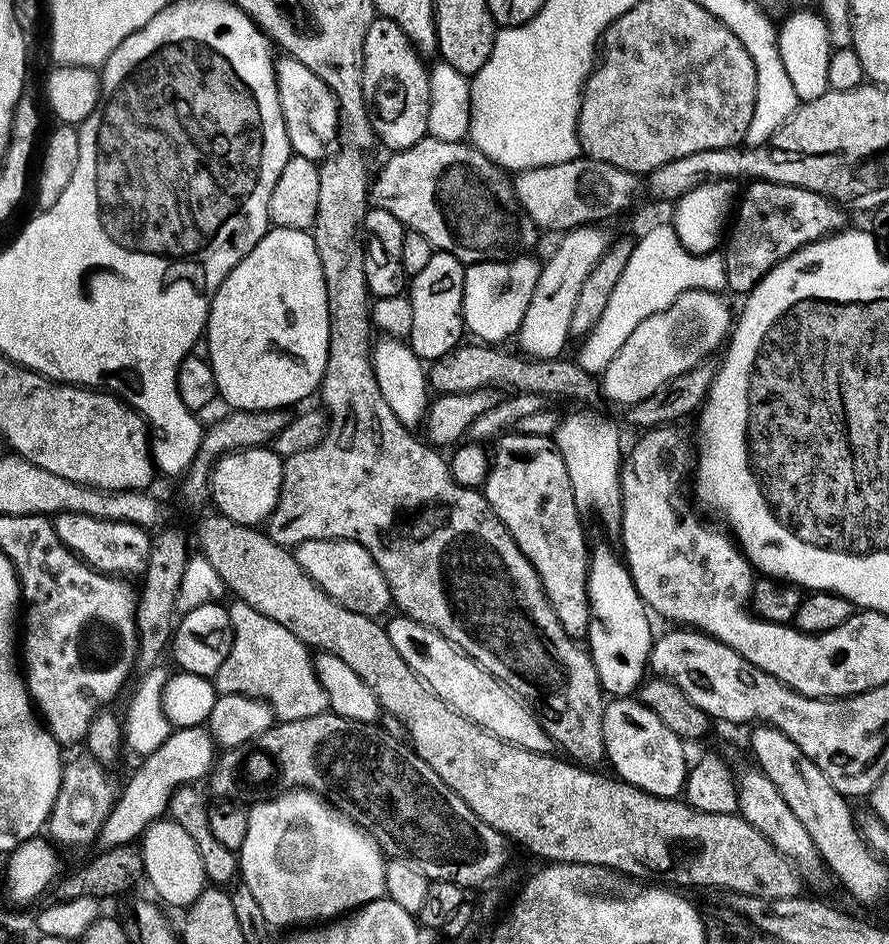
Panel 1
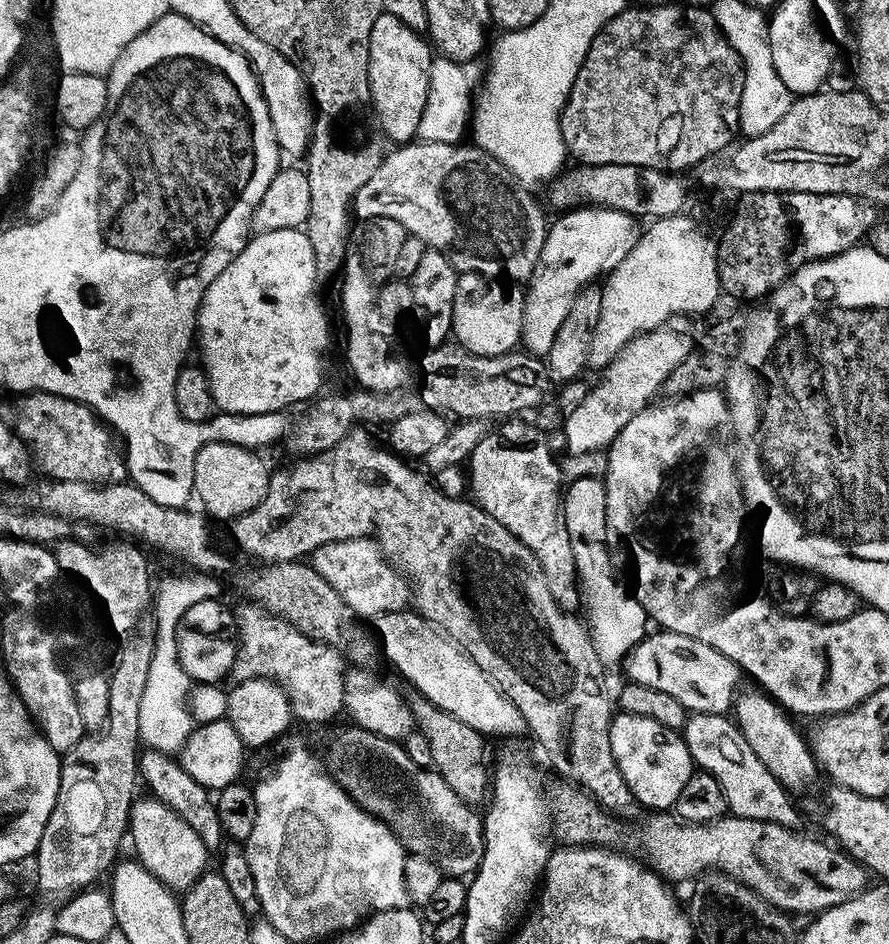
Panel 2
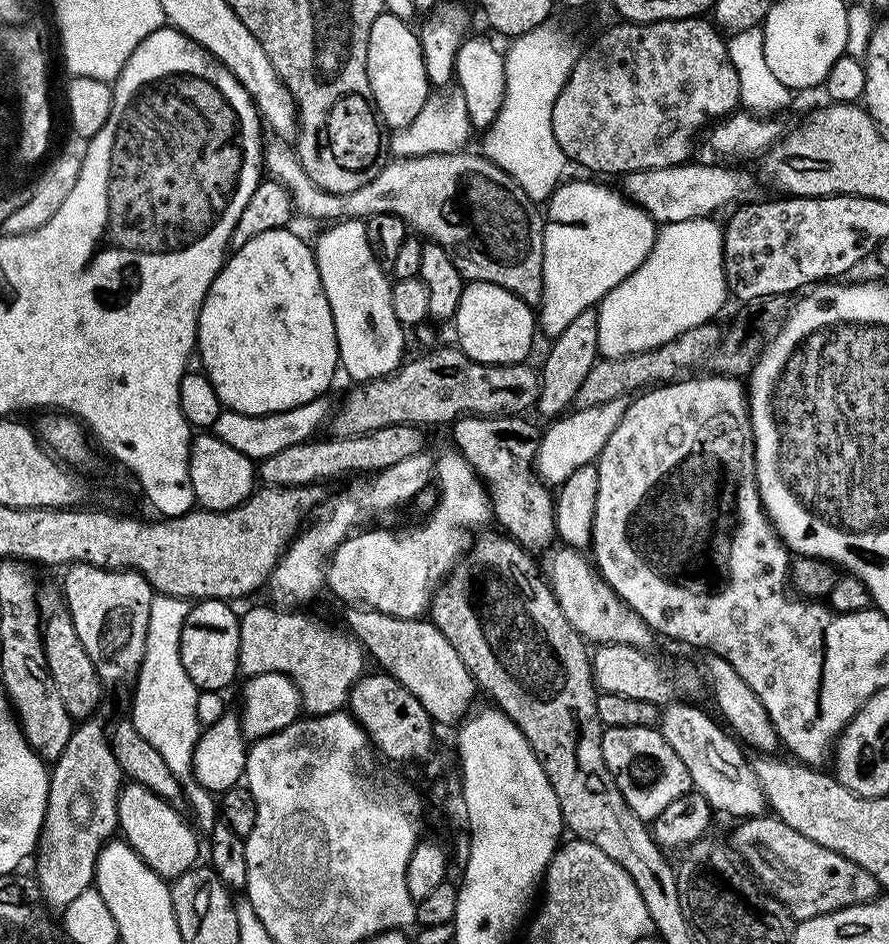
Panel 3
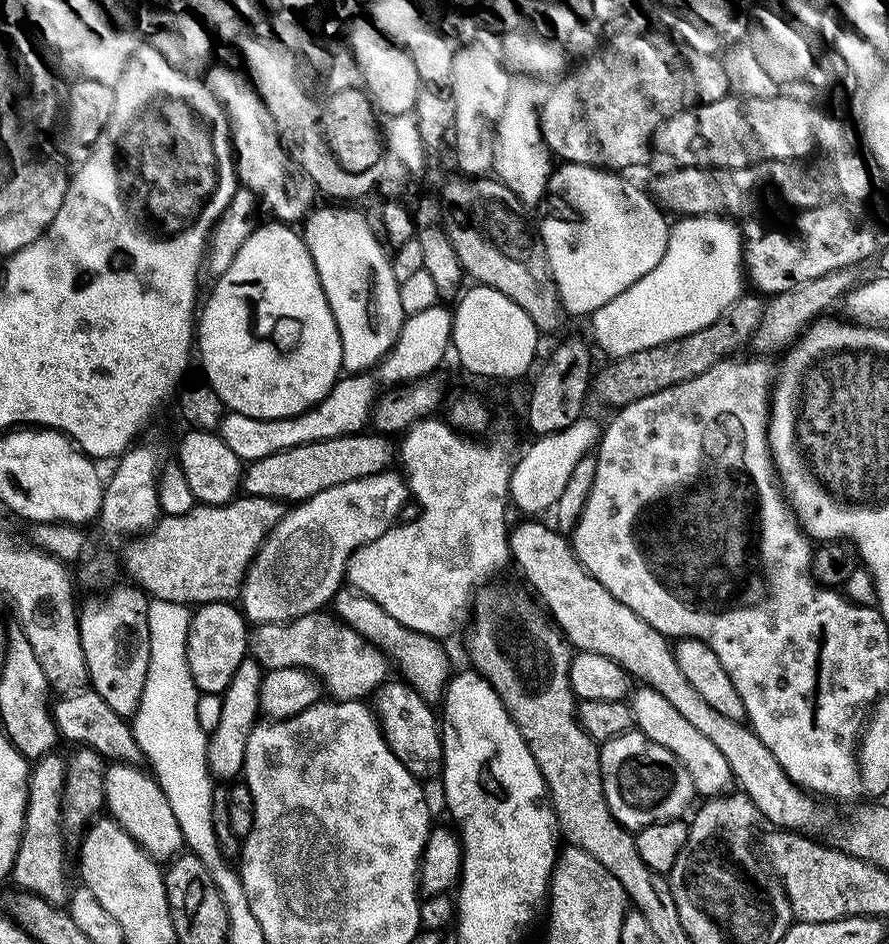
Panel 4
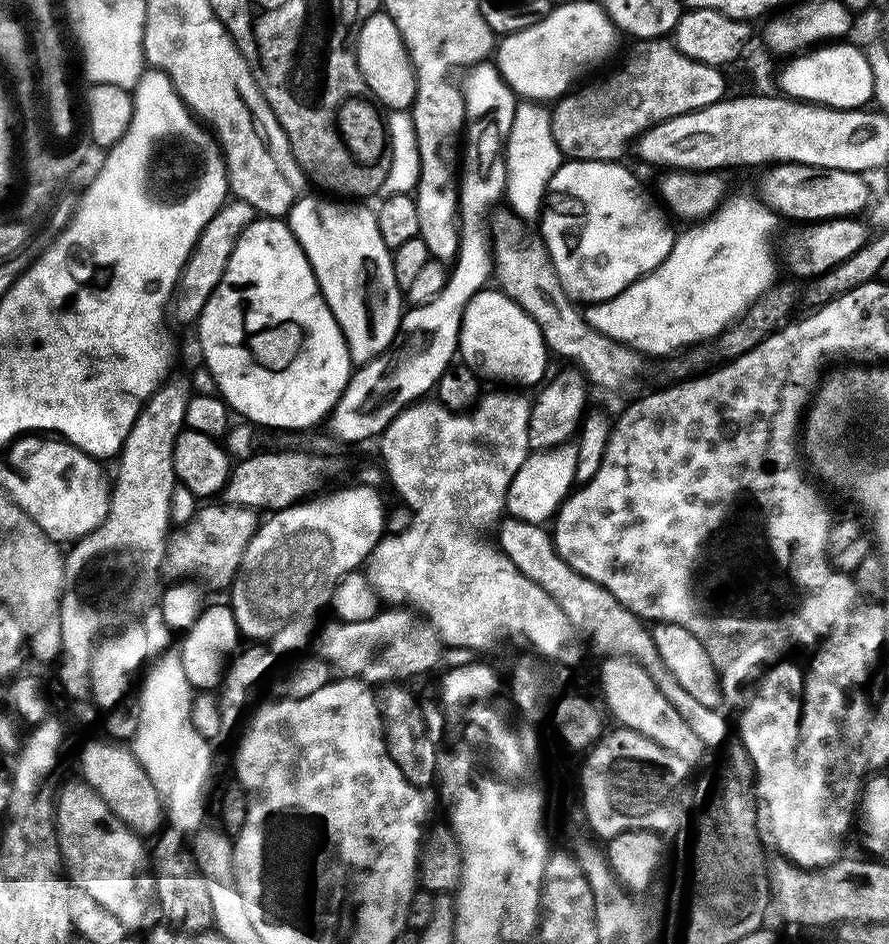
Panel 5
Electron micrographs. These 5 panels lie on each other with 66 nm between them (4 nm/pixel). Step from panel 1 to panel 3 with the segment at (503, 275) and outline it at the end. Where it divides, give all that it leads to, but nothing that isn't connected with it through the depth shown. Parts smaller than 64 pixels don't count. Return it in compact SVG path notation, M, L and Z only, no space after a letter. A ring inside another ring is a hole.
M481 280L463 285L456 302L455 324L455 343L460 351L483 364L525 363L532 339L538 336L537 317L526 301L502 286Z

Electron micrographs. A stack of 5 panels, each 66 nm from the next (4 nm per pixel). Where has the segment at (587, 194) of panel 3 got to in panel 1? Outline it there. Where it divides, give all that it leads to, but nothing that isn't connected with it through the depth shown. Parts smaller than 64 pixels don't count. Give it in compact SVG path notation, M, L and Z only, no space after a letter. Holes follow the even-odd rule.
M585 226L573 228L559 240L560 244L552 256L541 265L538 282L531 294L530 305L526 308L522 326L516 335L521 353L531 359L557 359L569 341L570 318L573 317L574 306L582 284L594 266L600 261L608 245L607 238L597 227Z

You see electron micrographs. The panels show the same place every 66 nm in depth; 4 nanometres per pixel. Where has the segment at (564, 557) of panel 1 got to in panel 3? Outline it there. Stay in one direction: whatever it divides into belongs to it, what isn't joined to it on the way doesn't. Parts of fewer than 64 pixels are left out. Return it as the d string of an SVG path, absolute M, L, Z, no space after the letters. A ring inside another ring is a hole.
M518 414L504 417L466 415L453 421L450 431L457 451L488 487L493 519L501 525L498 526L529 550L547 549L557 537L555 499L551 489L533 476L542 430L526 419Z

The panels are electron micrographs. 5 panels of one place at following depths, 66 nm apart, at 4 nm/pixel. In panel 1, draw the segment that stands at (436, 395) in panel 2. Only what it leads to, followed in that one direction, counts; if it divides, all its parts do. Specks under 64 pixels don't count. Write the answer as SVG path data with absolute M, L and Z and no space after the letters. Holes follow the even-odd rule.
M480 342L461 343L459 348L447 352L442 358L431 361L426 375L431 391L436 394L478 391L479 388L496 388L509 393L533 392L547 398L566 396L584 404L602 400L601 385L597 377L585 370L575 359L531 359L523 354L503 352L500 346L485 346Z

